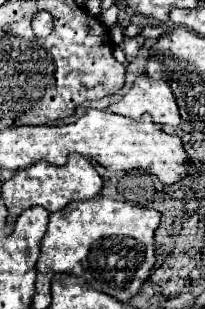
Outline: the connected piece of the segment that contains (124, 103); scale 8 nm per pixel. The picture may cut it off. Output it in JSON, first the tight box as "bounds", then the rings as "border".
{"bounds":[108,73,180,127],"border":[[[146,73],[136,77],[132,89],[108,109],[130,119],[140,119],[144,113],[148,113],[156,123],[166,123],[172,127],[180,123],[178,105],[170,85],[162,79],[156,81]]]}

